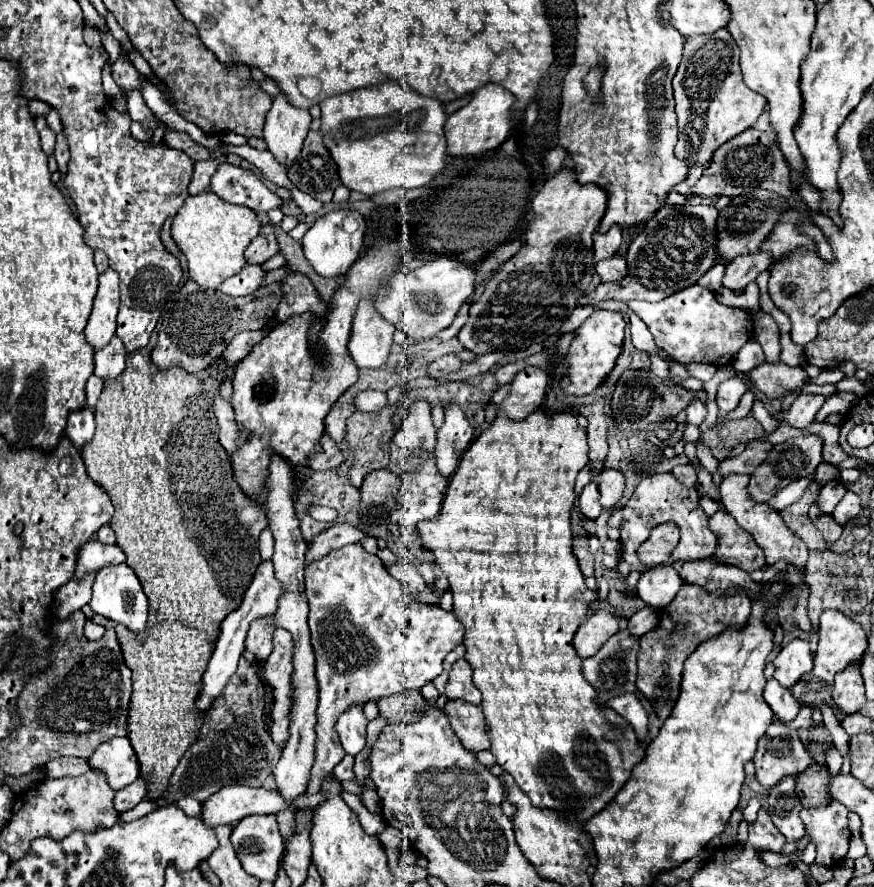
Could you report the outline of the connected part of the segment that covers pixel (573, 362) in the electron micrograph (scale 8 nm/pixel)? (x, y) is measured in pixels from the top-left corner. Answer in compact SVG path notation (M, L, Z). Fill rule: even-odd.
M595 310L577 330L577 338L573 340L573 344L569 346L567 352L567 364L569 364L569 372L567 378L563 380L563 388L569 394L589 394L615 366L615 358L621 352L621 344L623 344L623 336L625 336L625 318L621 312L609 312L609 310Z

